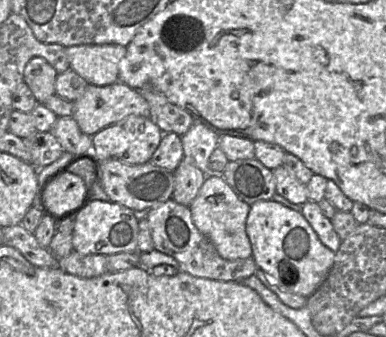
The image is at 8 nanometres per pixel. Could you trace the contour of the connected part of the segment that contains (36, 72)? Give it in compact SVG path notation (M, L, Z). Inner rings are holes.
M41 57L30 59L24 68L24 82L32 91L39 104L55 93L55 80L57 72Z

